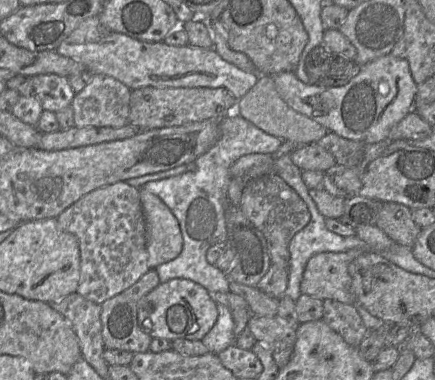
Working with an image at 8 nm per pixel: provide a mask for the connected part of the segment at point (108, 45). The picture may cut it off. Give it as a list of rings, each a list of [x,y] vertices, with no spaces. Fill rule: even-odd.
[[[99,16],[83,21],[57,48],[59,54],[72,58],[85,65],[86,70],[94,74],[105,74],[124,83],[129,89],[141,87],[156,88],[226,88],[239,100],[257,82],[259,73],[244,71],[224,60],[214,48],[202,48],[192,45],[168,45],[164,42],[141,41],[102,25]]]

